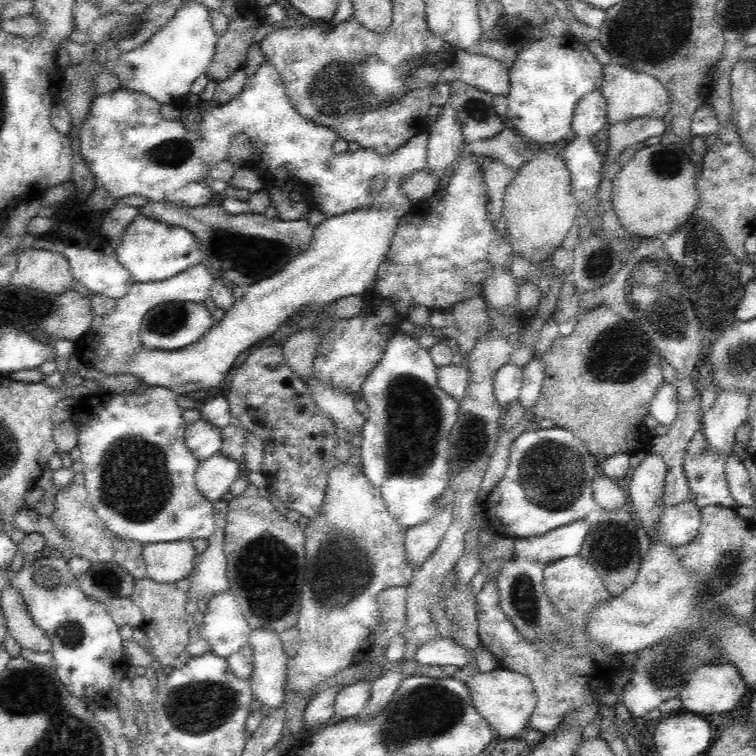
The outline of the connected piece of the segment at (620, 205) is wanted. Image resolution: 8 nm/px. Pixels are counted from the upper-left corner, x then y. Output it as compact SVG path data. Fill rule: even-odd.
M666 140L642 146L624 166L613 170L610 207L628 234L644 239L667 237L683 227L697 209L699 170L697 152L693 148Z

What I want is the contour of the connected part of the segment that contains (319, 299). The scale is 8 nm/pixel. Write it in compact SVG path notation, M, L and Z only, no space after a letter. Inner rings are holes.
M410 204L402 205L399 209L362 209L326 216L319 225L315 226L313 237L306 250L294 257L294 260L287 262L281 271L259 280L254 283L254 286L246 286L243 296L235 299L222 319L214 323L204 336L180 350L152 350L143 346L127 362L127 372L137 376L142 384L148 387L170 388L174 390L175 395L220 386L241 352L256 344L258 340L272 335L282 324L290 322L292 316L300 310L304 310L307 306L318 308L344 296L358 296L358 294L364 296L374 286L379 266L384 262L400 218L406 214L409 206Z

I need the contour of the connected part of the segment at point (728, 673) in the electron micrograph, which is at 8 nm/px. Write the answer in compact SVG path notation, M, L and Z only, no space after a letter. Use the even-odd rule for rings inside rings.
M732 663L718 664L716 668L710 665L698 667L685 680L679 692L682 710L688 710L697 715L702 714L702 716L730 712L730 710L735 710L738 702L744 698L747 687L740 671Z

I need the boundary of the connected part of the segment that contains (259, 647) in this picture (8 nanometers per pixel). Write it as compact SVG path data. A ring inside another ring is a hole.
M256 628L249 638L253 652L253 671L248 678L251 693L266 711L273 710L285 700L289 656L279 633L271 628Z

